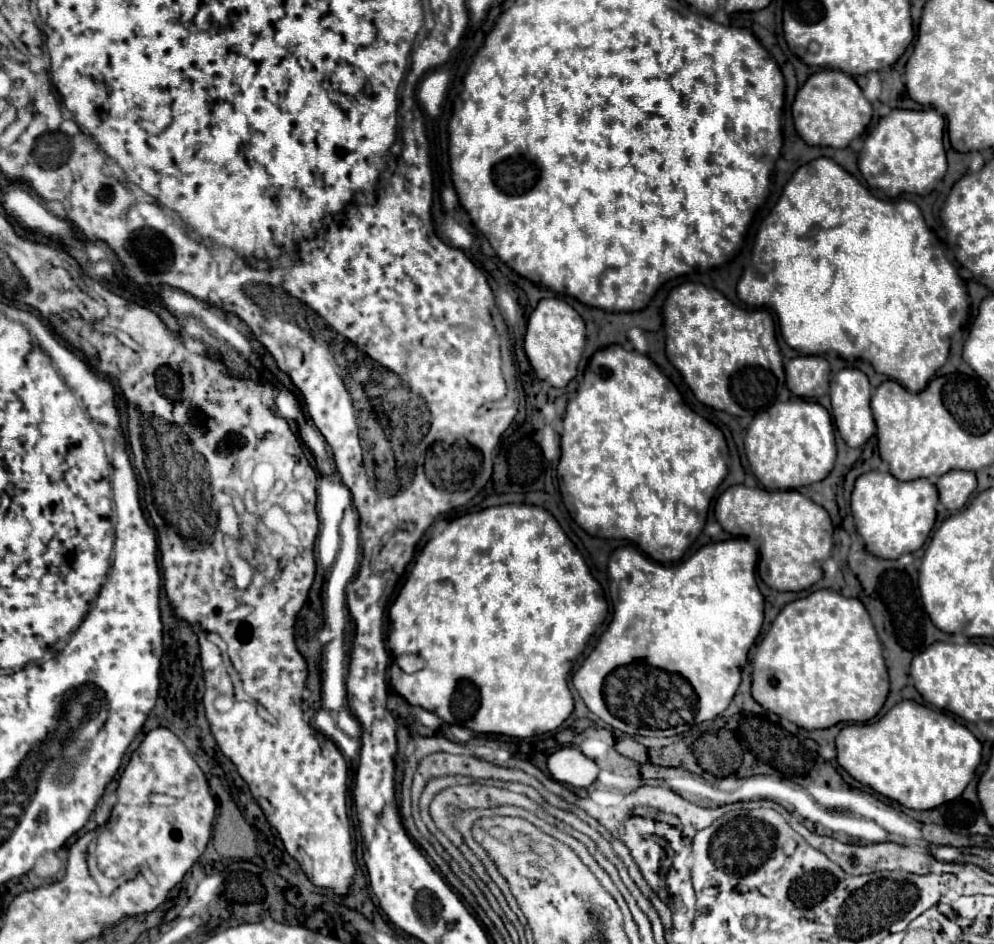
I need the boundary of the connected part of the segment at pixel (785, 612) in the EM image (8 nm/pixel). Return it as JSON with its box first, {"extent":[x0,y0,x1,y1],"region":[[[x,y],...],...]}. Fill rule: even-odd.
{"extent":[753,589,889,729],"region":[[[821,589],[787,603],[753,657],[753,699],[801,729],[827,729],[841,721],[873,719],[889,693],[881,641],[865,605]]]}

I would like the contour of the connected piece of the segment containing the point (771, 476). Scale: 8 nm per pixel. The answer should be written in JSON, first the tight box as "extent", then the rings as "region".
{"extent":[745,399,835,491],"region":[[[789,399],[759,413],[745,435],[745,453],[759,483],[769,491],[797,489],[829,475],[835,463],[831,415],[817,401]]]}

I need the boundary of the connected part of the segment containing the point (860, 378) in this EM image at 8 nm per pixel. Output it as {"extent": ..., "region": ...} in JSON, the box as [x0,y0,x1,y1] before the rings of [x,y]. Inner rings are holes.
{"extent":[831,369,875,447],"region":[[[841,369],[837,375],[831,379],[831,407],[833,407],[833,419],[835,427],[841,435],[841,439],[849,447],[861,447],[873,437],[875,433],[875,421],[871,413],[871,385],[869,379],[863,371],[859,369]]]}

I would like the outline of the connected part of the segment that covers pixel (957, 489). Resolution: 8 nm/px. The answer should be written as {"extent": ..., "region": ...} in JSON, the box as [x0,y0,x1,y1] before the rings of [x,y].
{"extent":[937,471,977,511],"region":[[[949,471],[937,481],[939,501],[949,509],[957,511],[965,507],[969,495],[977,489],[977,477],[973,471]]]}

